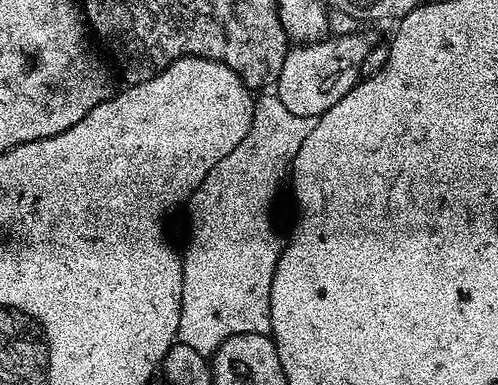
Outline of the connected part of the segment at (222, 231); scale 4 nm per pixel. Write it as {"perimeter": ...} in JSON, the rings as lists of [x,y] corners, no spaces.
{"perimeter":[[[264,94],[264,96],[255,101],[252,106],[252,121],[250,122],[250,130],[246,134],[246,138],[242,138],[242,142],[238,142],[238,146],[234,146],[234,150],[230,150],[230,154],[226,154],[226,158],[222,158],[209,170],[206,178],[193,190],[191,196],[186,201],[186,209],[188,208],[188,241],[182,244],[182,306],[180,307],[180,321],[178,322],[178,334],[176,335],[179,343],[191,346],[194,350],[211,354],[218,350],[218,346],[222,346],[222,342],[226,342],[228,338],[236,334],[262,334],[269,335],[272,331],[272,323],[270,322],[270,286],[274,282],[274,270],[278,266],[278,258],[282,251],[282,239],[276,233],[276,228],[272,225],[272,199],[276,196],[276,191],[280,188],[280,179],[285,179],[286,173],[291,169],[292,159],[298,154],[298,146],[302,146],[302,142],[306,138],[306,134],[311,130],[313,121],[306,116],[298,114],[290,114],[290,110],[286,110],[286,106],[280,100],[279,95]]]}

